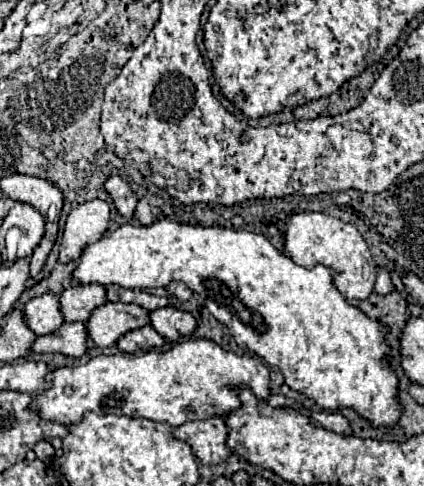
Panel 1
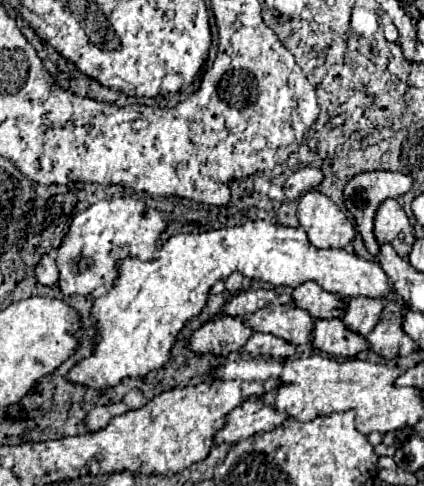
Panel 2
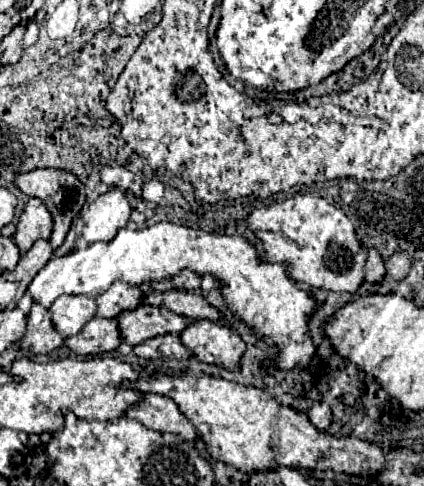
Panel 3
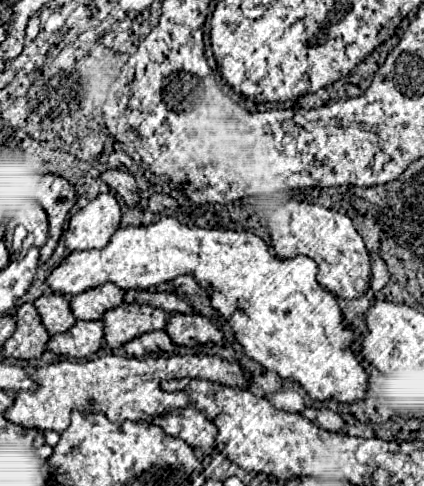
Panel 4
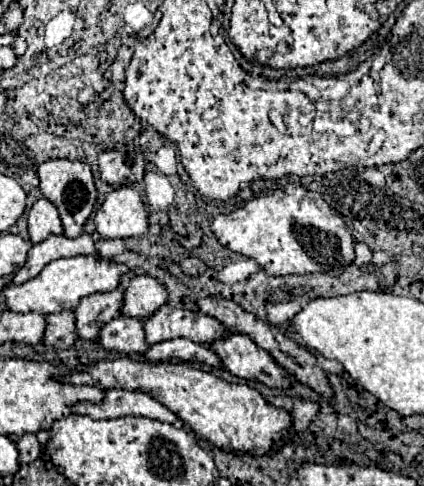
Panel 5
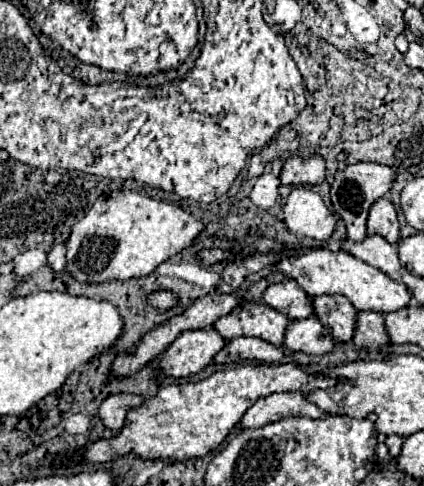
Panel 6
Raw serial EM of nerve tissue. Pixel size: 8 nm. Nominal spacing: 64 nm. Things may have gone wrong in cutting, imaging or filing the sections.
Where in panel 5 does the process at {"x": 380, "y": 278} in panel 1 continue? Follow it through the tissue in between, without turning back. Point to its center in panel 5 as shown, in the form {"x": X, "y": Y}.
{"x": 364, "y": 254}

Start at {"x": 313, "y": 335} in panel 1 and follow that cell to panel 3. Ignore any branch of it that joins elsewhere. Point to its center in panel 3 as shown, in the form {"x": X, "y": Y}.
{"x": 261, "y": 294}

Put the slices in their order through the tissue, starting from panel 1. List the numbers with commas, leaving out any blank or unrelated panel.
1, 4, 2, 3, 6, 5

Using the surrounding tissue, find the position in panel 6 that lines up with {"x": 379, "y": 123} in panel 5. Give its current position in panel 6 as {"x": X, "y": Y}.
{"x": 44, "y": 123}

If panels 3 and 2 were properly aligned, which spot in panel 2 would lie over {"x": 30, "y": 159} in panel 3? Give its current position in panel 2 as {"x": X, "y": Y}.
{"x": 393, "y": 159}

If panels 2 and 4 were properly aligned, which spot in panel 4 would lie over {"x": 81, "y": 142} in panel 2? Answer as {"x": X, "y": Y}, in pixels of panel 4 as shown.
{"x": 342, "y": 142}

